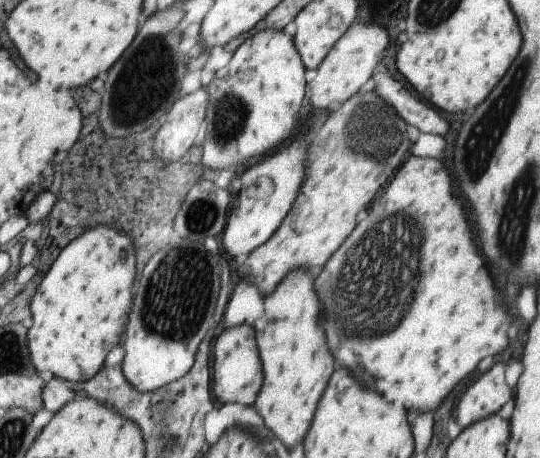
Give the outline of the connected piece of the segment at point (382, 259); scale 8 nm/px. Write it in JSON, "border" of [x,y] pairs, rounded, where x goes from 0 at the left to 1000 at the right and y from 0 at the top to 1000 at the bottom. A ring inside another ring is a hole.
{"border":[[[759,343],[756,360],[748,360],[748,369],[741,369],[741,378],[730,386],[726,404],[719,404],[719,413],[711,417],[711,426],[689,443],[685,461],[680,469],[681,478],[670,483],[659,504],[652,509],[652,517],[644,517],[644,526],[611,561],[607,579],[589,594],[593,605],[585,605],[587,638],[593,640],[596,653],[596,675],[600,675],[600,714],[615,753],[615,771],[619,779],[641,797],[644,806],[652,806],[659,814],[659,823],[667,823],[667,832],[678,845],[700,849],[704,858],[719,858],[726,862],[726,871],[741,884],[752,889],[756,897],[804,897],[819,884],[819,876],[863,828],[870,823],[881,806],[885,793],[904,779],[907,771],[919,775],[926,771],[937,753],[941,753],[941,736],[937,736],[937,718],[944,710],[944,688],[937,679],[937,670],[926,670],[919,662],[919,635],[911,627],[911,600],[896,574],[896,561],[889,557],[885,535],[878,531],[878,509],[874,509],[874,491],[867,496],[867,469],[859,448],[844,434],[841,426],[841,404],[837,404],[837,382],[826,369],[826,360],[815,347],[781,347],[781,343]],[[741,570],[752,570],[748,579],[748,600],[741,600]],[[759,570],[774,570],[774,583],[763,583]]]}

